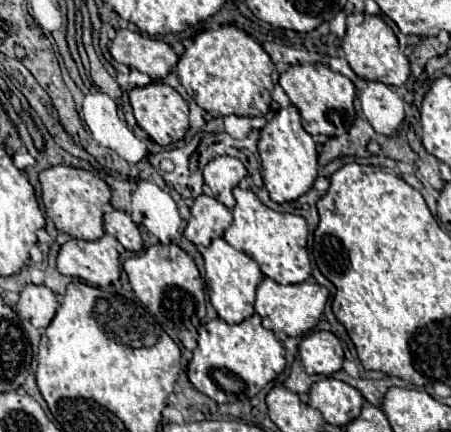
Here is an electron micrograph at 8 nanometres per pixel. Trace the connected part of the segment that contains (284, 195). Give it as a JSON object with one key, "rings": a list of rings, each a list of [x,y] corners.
{"rings":[[[289,105],[275,113],[271,121],[261,129],[259,155],[263,161],[263,183],[275,203],[285,203],[307,193],[317,177],[317,149],[311,135],[301,127],[299,111]]]}

